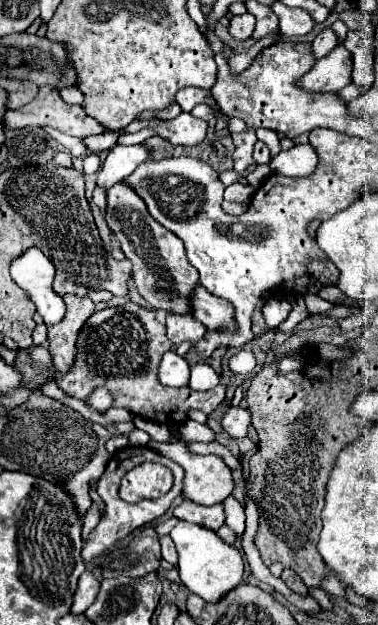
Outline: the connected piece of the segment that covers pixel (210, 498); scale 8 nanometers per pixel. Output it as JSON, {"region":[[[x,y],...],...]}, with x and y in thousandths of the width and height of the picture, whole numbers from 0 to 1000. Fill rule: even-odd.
{"region":[[[399,704],[389,710],[399,720],[452,733],[458,739],[474,739],[484,749],[489,749],[489,778],[484,778],[484,794],[495,800],[511,800],[521,806],[537,806],[537,810],[563,810],[574,803],[590,803],[611,787],[616,787],[616,762],[611,762],[611,749],[595,742],[595,736],[585,730],[526,730],[526,726],[511,726],[495,720],[489,707],[410,707]]]}

